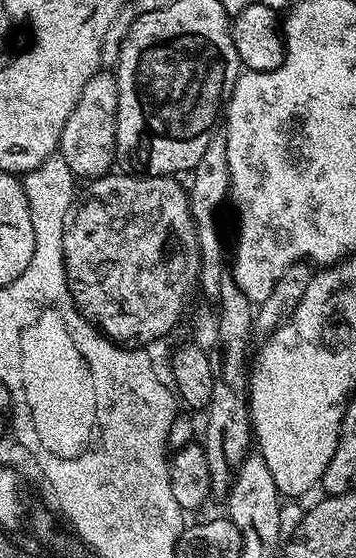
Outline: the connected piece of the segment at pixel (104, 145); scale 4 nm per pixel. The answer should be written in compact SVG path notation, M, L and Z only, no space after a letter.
M100 72L89 80L89 84L85 84L81 100L77 100L73 112L69 112L69 120L65 120L65 128L61 132L58 153L65 160L65 164L69 164L76 179L102 178L114 167L111 165L116 165L115 121L118 103L119 84L116 75Z

